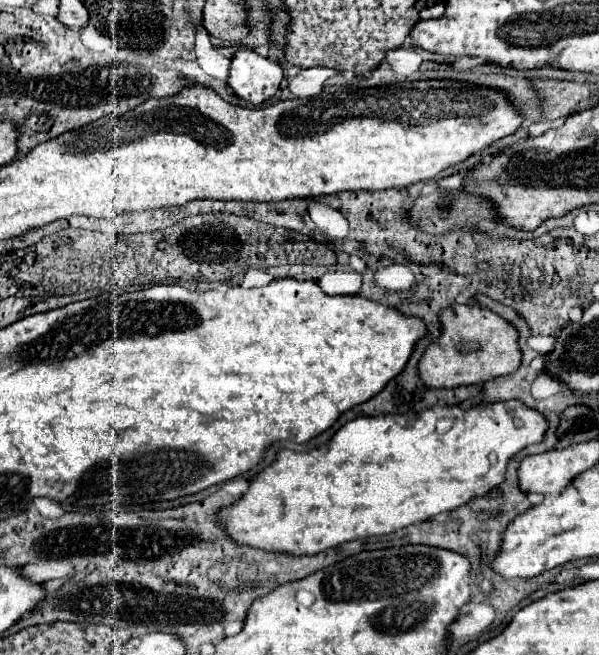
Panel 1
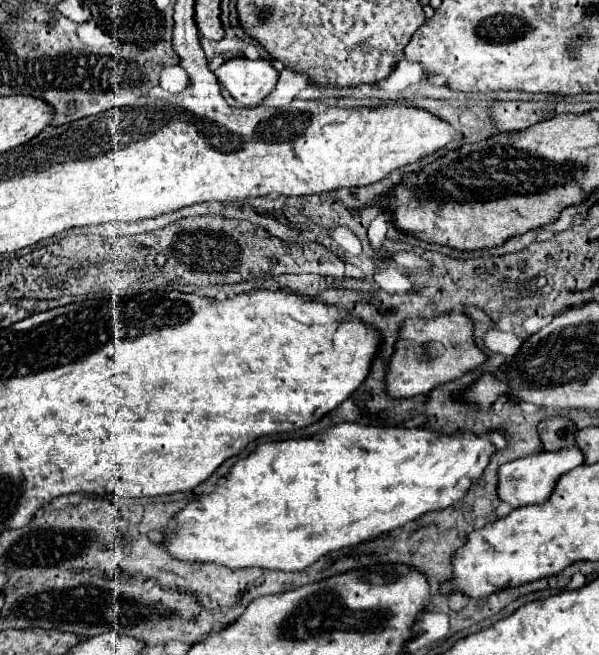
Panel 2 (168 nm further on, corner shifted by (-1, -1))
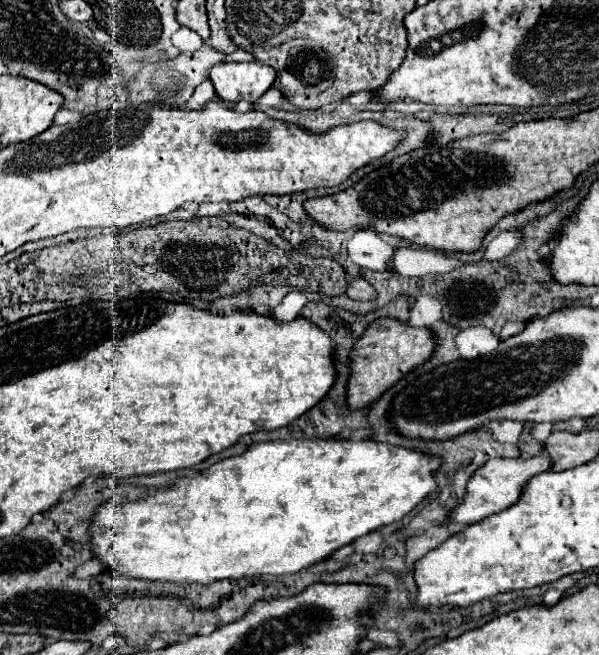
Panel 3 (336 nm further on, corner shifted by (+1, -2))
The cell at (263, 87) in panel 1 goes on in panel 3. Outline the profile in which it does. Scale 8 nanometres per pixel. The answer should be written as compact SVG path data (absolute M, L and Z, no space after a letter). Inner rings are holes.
M224 62L216 64L210 72L216 94L224 102L256 102L274 84L274 78L274 68L260 62Z

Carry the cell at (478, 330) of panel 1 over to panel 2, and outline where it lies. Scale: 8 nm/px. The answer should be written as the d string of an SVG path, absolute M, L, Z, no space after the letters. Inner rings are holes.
M444 313L432 319L404 319L398 329L396 351L386 369L386 393L394 399L424 395L430 389L458 379L466 371L486 361L486 355L474 345L472 321L464 313Z

